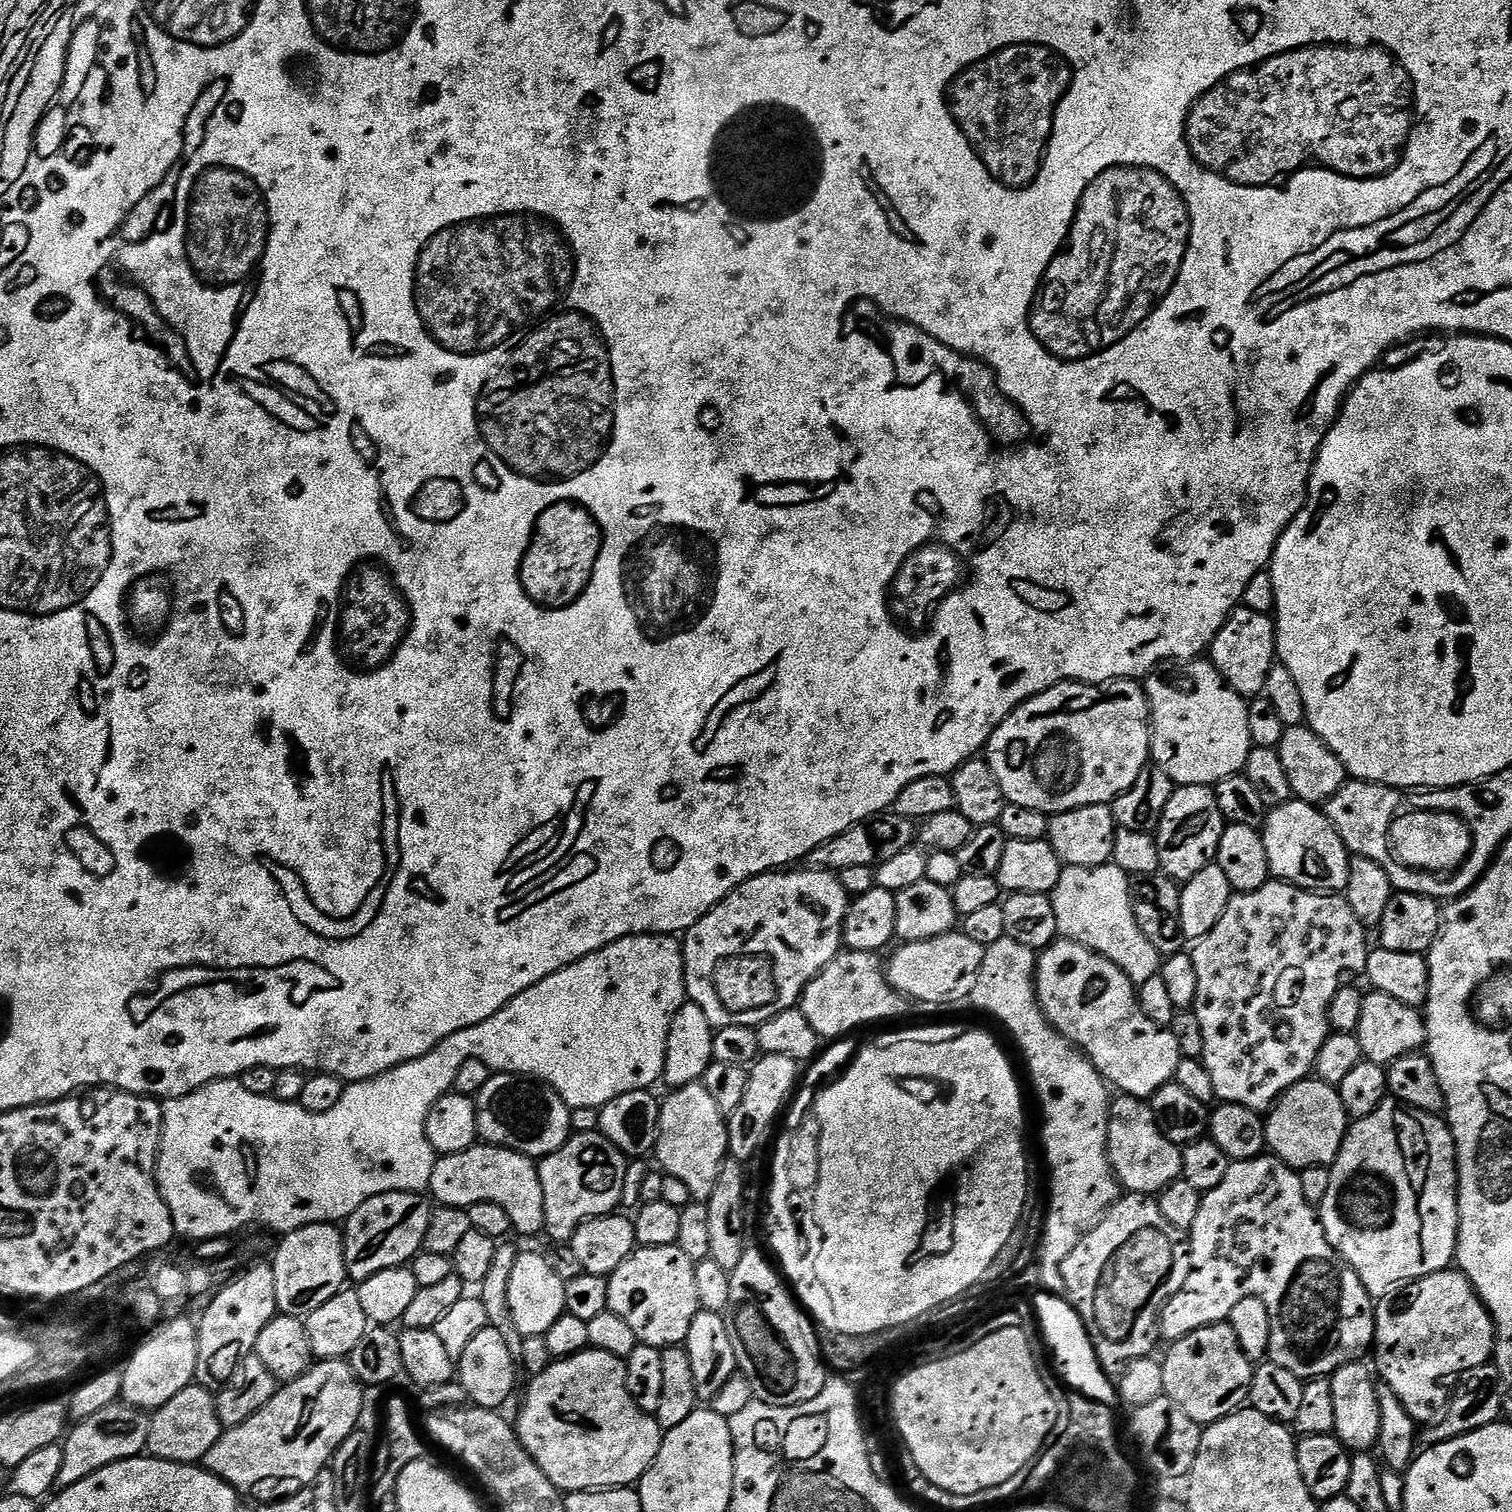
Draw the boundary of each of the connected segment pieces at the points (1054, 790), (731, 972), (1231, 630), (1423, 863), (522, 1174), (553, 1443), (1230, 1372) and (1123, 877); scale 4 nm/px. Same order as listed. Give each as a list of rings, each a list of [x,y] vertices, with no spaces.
[[[1139,679],[1108,680],[1105,684],[1081,684],[1078,680],[1070,680],[1056,684],[1045,692],[1031,696],[1024,704],[1019,704],[1007,718],[992,732],[992,737],[986,745],[986,759],[994,770],[994,778],[998,778],[998,786],[1002,786],[1002,794],[1009,804],[1030,806],[1030,810],[1038,810],[1045,814],[1069,812],[1082,806],[1095,804],[1111,805],[1117,796],[1121,796],[1130,786],[1134,786],[1134,778],[1142,774],[1142,770],[1149,764],[1152,754],[1152,726],[1150,723],[1150,705],[1145,685]]]
[[[773,870],[762,876],[753,876],[752,879],[745,880],[723,900],[719,900],[708,913],[701,916],[693,928],[683,933],[684,991],[691,1003],[702,1006],[702,1014],[706,1014],[706,1022],[710,1022],[713,1029],[726,1026],[746,1026],[757,1029],[762,1022],[774,1018],[774,1014],[782,1014],[787,1008],[797,1007],[800,997],[804,994],[804,987],[818,974],[822,974],[822,970],[826,970],[826,966],[830,966],[830,962],[835,956],[840,955],[844,943],[844,919],[848,913],[850,897],[848,891],[841,886],[839,875],[827,870],[792,871],[796,870]]]
[[[1243,606],[1233,608],[1228,621],[1212,639],[1210,663],[1217,668],[1225,682],[1239,696],[1255,698],[1264,692],[1266,678],[1273,664],[1277,663],[1276,625],[1267,612],[1255,612]]]
[[[1420,808],[1418,812],[1399,813],[1389,828],[1389,843],[1397,859],[1409,868],[1446,874],[1457,871],[1472,849],[1472,832],[1457,813],[1434,808]]]
[[[473,1146],[458,1154],[439,1157],[434,1166],[430,1196],[437,1205],[465,1210],[478,1202],[494,1202],[494,1206],[502,1206],[502,1210],[510,1214],[510,1222],[517,1233],[520,1231],[524,1236],[536,1236],[544,1232],[546,1194],[542,1194],[542,1178],[537,1161],[531,1156],[523,1156],[509,1148]]]
[[[585,1350],[576,1356],[557,1359],[542,1374],[527,1381],[528,1393],[524,1396],[520,1417],[514,1420],[516,1434],[542,1474],[546,1474],[561,1493],[626,1488],[648,1473],[660,1449],[662,1429],[655,1415],[648,1415],[635,1404],[627,1390],[626,1374],[625,1361],[614,1354]]]
[[[1217,1322],[1194,1330],[1169,1348],[1168,1357],[1162,1360],[1164,1395],[1178,1402],[1194,1422],[1213,1424],[1249,1403],[1254,1364],[1238,1346],[1238,1334],[1234,1334],[1231,1323]]]
[[[1114,863],[1103,864],[1097,868],[1069,868],[1061,871],[1056,887],[1050,893],[1054,906],[1054,918],[1058,918],[1058,933],[1063,939],[1074,940],[1110,958],[1123,972],[1129,976],[1133,985],[1139,986],[1160,975],[1162,957],[1160,951],[1142,934],[1132,909],[1132,885],[1128,873],[1122,871]]]

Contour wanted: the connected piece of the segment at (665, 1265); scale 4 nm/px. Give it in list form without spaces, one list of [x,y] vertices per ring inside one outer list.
[[[675,1244],[657,1248],[637,1247],[632,1255],[607,1277],[608,1311],[618,1314],[634,1330],[637,1341],[658,1349],[683,1345],[690,1334],[690,1322],[700,1313],[694,1279],[696,1261],[686,1258]]]

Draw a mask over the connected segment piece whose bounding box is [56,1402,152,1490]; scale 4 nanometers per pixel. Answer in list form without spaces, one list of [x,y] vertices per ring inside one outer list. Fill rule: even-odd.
[[[123,1402],[106,1406],[102,1410],[98,1410],[98,1414],[87,1416],[84,1420],[79,1421],[75,1425],[77,1428],[73,1427],[63,1441],[62,1470],[58,1470],[56,1488],[60,1490],[69,1488],[82,1482],[82,1478],[86,1478],[114,1462],[139,1457],[148,1447],[151,1425],[152,1422],[147,1411],[133,1408],[131,1404]]]

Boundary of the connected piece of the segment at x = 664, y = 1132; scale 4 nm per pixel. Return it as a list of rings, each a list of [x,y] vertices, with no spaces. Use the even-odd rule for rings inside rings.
[[[697,1082],[695,1084],[687,1084],[686,1086],[682,1086],[681,1088],[669,1091],[667,1094],[669,1096],[666,1098],[663,1097],[660,1106],[660,1133],[658,1134],[658,1138],[656,1139],[656,1150],[654,1153],[655,1159],[660,1159],[661,1165],[659,1164],[659,1167],[663,1169],[663,1171],[667,1173],[667,1175],[678,1178],[679,1180],[681,1180],[681,1182],[683,1182],[683,1184],[685,1184],[686,1190],[690,1190],[690,1194],[692,1195],[693,1200],[702,1200],[706,1202],[714,1194],[714,1186],[718,1186],[720,1171],[722,1170],[722,1166],[724,1165],[726,1157],[729,1155],[728,1126],[726,1123],[726,1118],[718,1110],[717,1104],[714,1103],[714,1098],[710,1098],[710,1090],[706,1090],[703,1086],[703,1083]]]

